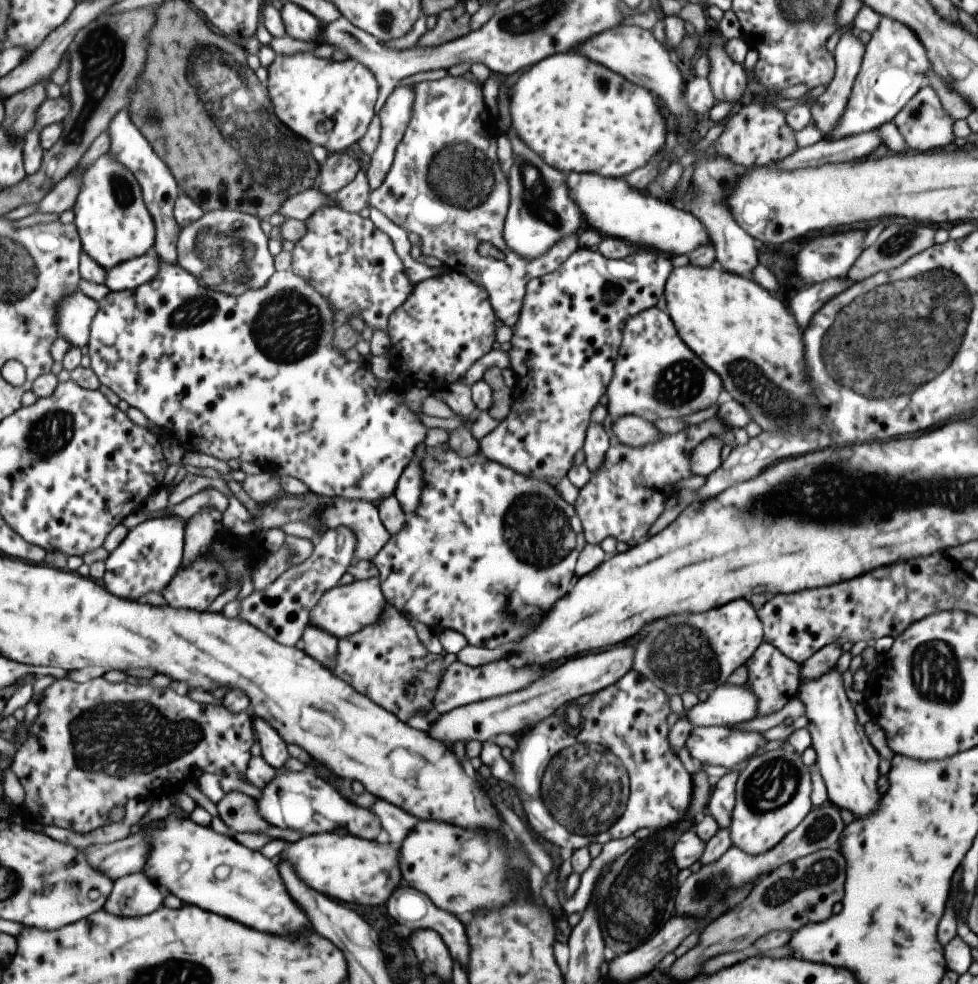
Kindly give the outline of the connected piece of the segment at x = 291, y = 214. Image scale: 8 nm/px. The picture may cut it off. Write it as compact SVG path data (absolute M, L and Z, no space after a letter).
M308 189L296 196L291 196L284 201L277 212L286 219L296 219L305 221L322 207L331 207L336 205L332 196L326 197L318 189Z

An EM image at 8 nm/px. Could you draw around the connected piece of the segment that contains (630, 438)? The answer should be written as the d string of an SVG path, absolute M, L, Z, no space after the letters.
M622 415L612 422L614 440L629 447L639 447L654 442L660 432L643 418L636 415Z

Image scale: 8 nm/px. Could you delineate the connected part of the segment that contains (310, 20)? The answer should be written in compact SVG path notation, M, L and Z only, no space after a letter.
M288 1L280 9L280 16L286 36L302 42L318 42L323 26L315 16Z

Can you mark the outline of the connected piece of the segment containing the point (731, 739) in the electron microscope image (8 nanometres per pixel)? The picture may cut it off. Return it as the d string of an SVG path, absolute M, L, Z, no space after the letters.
M723 726L693 727L688 735L685 746L696 764L705 767L717 765L723 768L733 768L740 761L749 758L755 750L766 744L765 738L758 731L734 731Z

